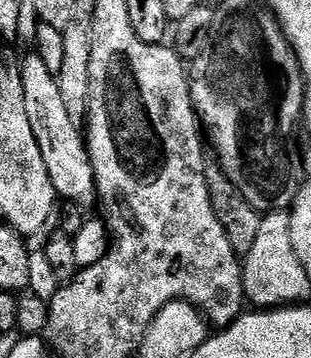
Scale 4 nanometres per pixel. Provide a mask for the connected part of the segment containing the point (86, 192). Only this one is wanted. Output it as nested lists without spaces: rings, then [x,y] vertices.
[[[30,52],[22,64],[20,63],[19,72],[24,86],[28,120],[32,125],[37,145],[40,146],[53,188],[63,201],[75,202],[80,208],[92,207],[96,198],[98,199],[98,191],[89,147],[83,131],[74,126],[65,109],[57,77],[51,74],[44,65],[44,60],[36,52]]]

